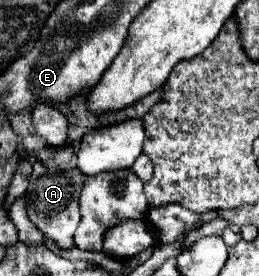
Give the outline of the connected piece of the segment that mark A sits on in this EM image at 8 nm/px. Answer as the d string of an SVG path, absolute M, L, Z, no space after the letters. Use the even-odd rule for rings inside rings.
M42 160L34 164L34 172L30 176L30 184L26 190L26 212L30 222L48 236L58 248L70 250L74 248L74 232L80 224L80 188L84 184L84 172L80 168L56 168L56 166L42 166Z

